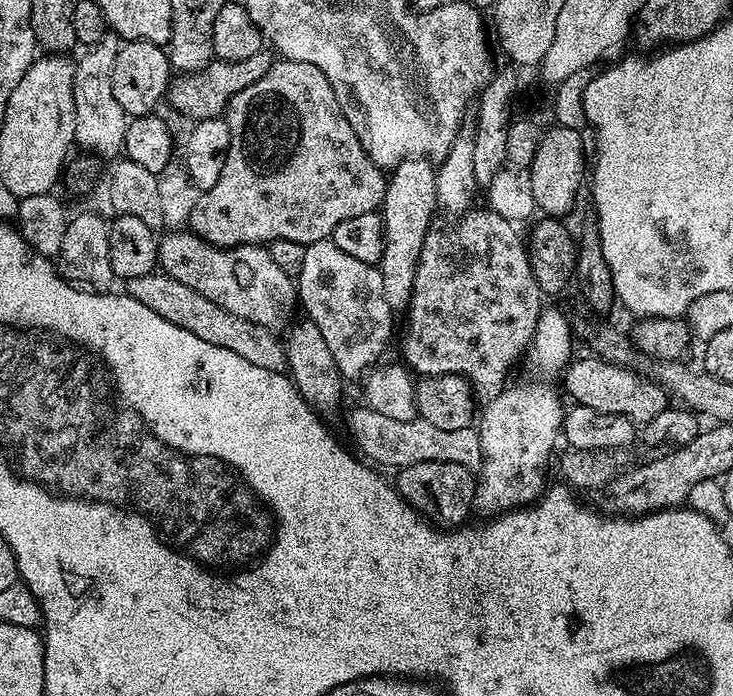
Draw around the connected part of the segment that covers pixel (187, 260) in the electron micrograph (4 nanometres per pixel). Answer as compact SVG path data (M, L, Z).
M191 230L183 231L165 231L165 236L159 237L156 250L159 271L182 282L182 286L190 286L190 290L198 290L202 298L210 298L210 302L222 306L222 310L230 310L230 314L246 318L246 322L254 322L258 326L266 326L273 330L280 330L280 327L283 329L289 323L288 315L291 314L292 307L297 307L298 304L298 288L293 277L288 276L286 271L274 262L267 247L243 244L237 248L220 248L216 244L206 242Z

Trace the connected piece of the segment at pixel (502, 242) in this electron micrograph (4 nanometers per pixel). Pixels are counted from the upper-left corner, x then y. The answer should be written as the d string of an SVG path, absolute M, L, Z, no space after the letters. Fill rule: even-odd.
M472 206L459 220L460 224L452 224L449 228L429 228L426 242L422 242L412 296L406 309L408 329L404 332L402 360L420 378L446 374L467 376L472 383L473 393L489 401L495 398L497 392L504 391L504 375L531 345L542 311L541 281L533 261L532 264L528 261L529 249L525 241L518 233L512 232L514 224L511 221L488 206Z

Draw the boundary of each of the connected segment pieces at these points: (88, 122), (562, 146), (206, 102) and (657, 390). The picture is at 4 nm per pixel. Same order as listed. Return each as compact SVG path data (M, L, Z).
M105 34L97 44L91 45L88 52L74 67L74 106L76 107L76 139L75 143L93 152L91 155L112 156L121 155L126 141L124 135L128 129L129 117L124 115L122 106L114 99L114 86L110 86L110 74L114 66L114 58L118 54L122 41L115 34Z
M552 126L540 137L540 145L528 165L531 189L537 209L548 218L564 218L576 204L580 183L586 180L586 152L581 133L574 129Z
M261 50L243 62L213 59L212 63L203 68L201 72L185 72L177 75L169 83L166 93L167 103L172 103L173 110L178 115L185 116L188 122L221 118L228 109L230 98L234 98L238 90L246 90L246 86L252 86L254 82L258 82L258 78L262 78L262 74L270 70L273 62L273 53L268 50Z
M573 359L562 373L565 388L563 391L565 393L568 391L573 396L571 399L575 403L590 406L590 410L598 410L606 414L622 414L637 426L648 424L650 418L662 414L662 410L670 407L668 393L648 377L640 376L630 368L622 368L618 364L612 364L609 360L591 359Z

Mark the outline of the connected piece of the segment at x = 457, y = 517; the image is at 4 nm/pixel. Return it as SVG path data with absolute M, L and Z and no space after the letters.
M414 462L414 466L406 466L395 473L394 487L400 493L402 499L421 516L427 518L437 526L460 526L471 512L474 512L476 502L477 477L473 469L466 466L458 466L458 462Z

